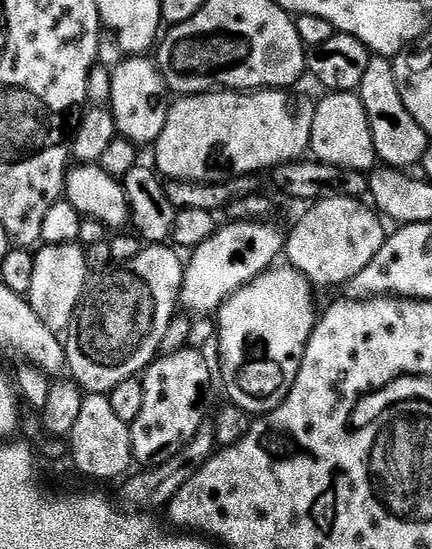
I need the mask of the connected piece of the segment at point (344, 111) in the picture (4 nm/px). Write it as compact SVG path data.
M328 92L311 109L312 129L310 130L310 152L322 164L344 168L346 171L371 173L377 167L374 138L370 138L370 118L366 118L366 106L362 106L356 92Z

